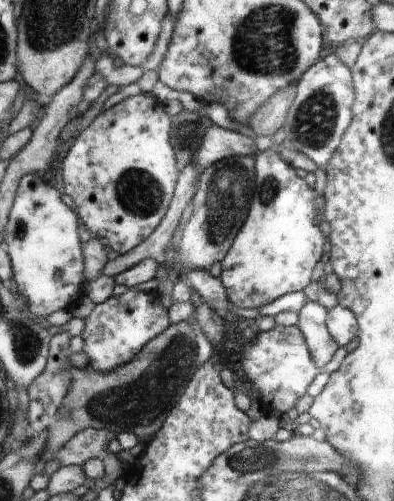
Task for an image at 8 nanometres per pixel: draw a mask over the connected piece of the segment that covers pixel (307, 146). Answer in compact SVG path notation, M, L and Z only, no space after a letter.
M329 47L324 58L299 79L296 85L296 96L284 123L286 143L292 149L302 152L323 170L332 159L332 153L340 145L344 129L352 121L353 80L351 69L338 57L330 55L334 51Z

